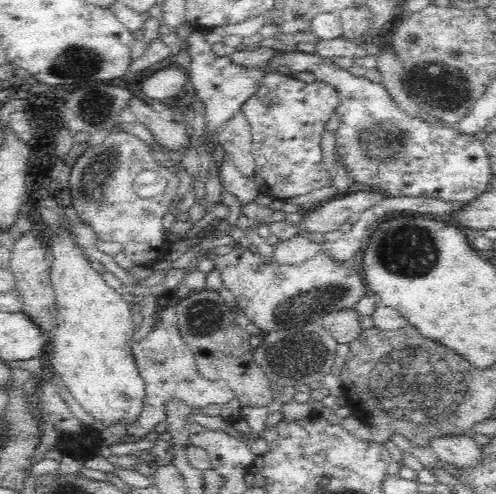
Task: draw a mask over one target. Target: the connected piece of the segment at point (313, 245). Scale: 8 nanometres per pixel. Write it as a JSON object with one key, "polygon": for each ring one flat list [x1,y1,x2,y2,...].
{"polygon":[[297,234,273,245,271,260,280,265,298,266,310,261,319,253,318,243]]}

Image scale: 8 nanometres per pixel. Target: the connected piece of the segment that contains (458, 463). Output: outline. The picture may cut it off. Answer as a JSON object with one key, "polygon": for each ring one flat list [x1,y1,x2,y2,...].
{"polygon":[[470,433,432,437,429,440,429,447,438,459,448,462,456,469,479,463,479,445]]}

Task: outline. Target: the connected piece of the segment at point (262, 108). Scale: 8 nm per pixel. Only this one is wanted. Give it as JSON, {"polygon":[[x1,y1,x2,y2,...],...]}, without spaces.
{"polygon":[[270,70,262,76,255,94,242,106,241,112,251,127,253,135,253,155,256,159,256,172,252,178,258,192,270,196,274,201,302,196,329,183,323,165,322,138,327,132,332,114,339,108,338,93,332,87,319,82,305,84,293,76,282,76,282,72]]}

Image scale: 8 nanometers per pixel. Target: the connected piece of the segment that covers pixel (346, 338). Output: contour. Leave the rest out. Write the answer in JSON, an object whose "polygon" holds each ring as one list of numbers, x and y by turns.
{"polygon":[[355,307,338,312,330,312,321,319,322,327,332,333,338,344,350,344,360,336,362,323]]}

